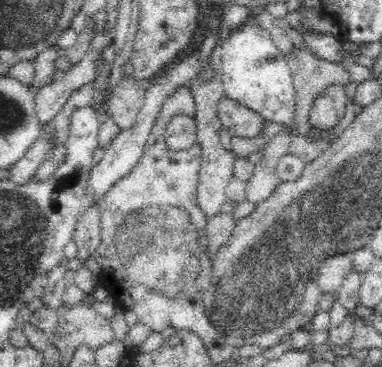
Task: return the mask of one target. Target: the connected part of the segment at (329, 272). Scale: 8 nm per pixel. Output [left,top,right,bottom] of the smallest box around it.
[317,253,352,295]

